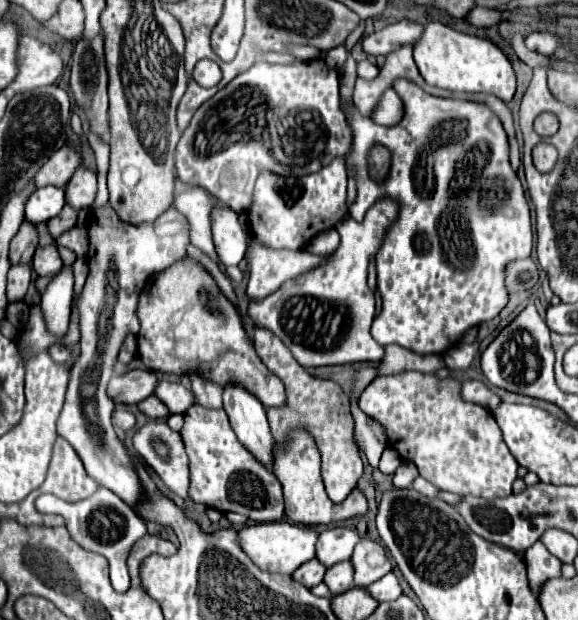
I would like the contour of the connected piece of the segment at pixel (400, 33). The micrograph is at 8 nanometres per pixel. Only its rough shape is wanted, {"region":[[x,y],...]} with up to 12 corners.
{"region":[[400,20],[362,38],[362,50],[386,56],[418,40],[422,26]]}

